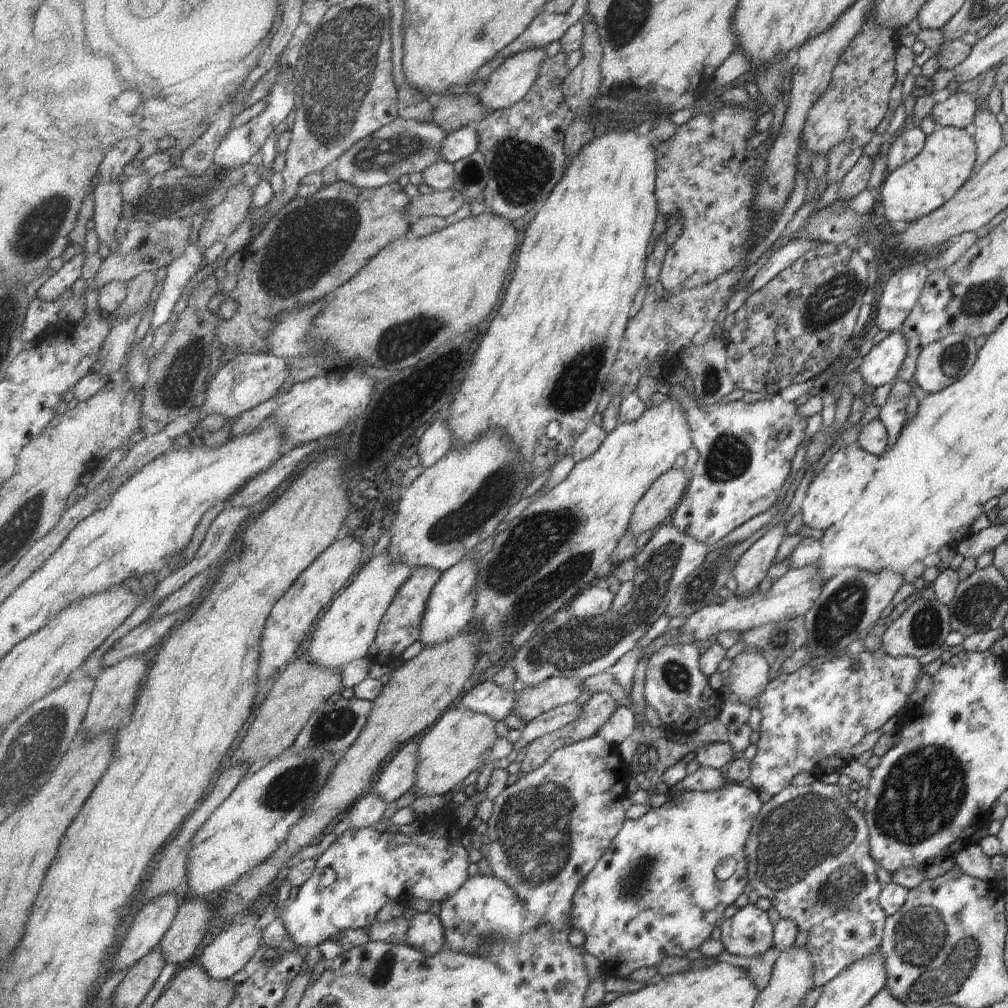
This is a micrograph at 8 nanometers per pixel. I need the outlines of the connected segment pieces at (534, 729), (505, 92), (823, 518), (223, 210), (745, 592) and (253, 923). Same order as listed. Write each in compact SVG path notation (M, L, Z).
M576 702L567 703L529 721L529 726L523 730L521 740L515 744L516 752L523 750L525 746L528 747L534 740L549 732L561 730L564 726L577 722L583 716L581 712L583 712L583 708Z
M544 47L511 56L486 79L476 97L491 112L511 108L531 92L545 58Z
M856 444L840 447L833 452L829 461L821 468L815 470L815 476L808 484L801 502L801 520L803 525L815 530L827 530L835 524L850 508L861 498L867 486L867 479L874 474L879 456L861 450Z
M247 184L234 186L227 200L211 209L199 234L199 250L224 242L245 220L253 202L253 192Z
M777 522L758 538L734 563L732 576L736 582L733 596L749 596L765 578L766 570L775 558L777 546L785 535L786 522Z
M254 912L239 915L230 925L215 932L215 939L203 949L197 963L203 966L203 970L207 970L207 974L215 980L232 979L235 974L246 968L247 964L255 958L257 950L264 945L264 934L257 927L257 922L259 915Z

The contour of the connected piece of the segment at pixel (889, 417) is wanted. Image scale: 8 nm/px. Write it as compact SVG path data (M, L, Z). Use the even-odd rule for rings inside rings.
M894 380L883 406L873 410L873 416L883 423L887 433L887 446L883 452L887 452L895 444L899 431L906 423L905 406L907 406L912 389L912 384L903 380Z

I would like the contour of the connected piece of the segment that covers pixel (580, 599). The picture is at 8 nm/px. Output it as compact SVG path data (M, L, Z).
M592 586L575 597L567 609L573 618L595 618L612 610L615 597L611 590Z

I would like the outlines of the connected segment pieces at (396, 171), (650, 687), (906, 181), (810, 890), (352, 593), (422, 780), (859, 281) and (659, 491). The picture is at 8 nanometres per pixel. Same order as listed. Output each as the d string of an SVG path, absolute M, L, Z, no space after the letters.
M397 117L395 122L383 126L378 132L364 138L347 150L346 154L332 162L341 181L351 183L361 189L378 189L383 185L397 182L401 176L422 172L431 164L441 160L441 144L448 132L437 124L419 119Z
M668 641L656 648L645 671L644 700L651 706L660 717L663 726L674 724L677 732L683 736L683 724L687 724L691 717L695 718L695 728L709 724L719 714L719 698L717 694L707 686L707 678L697 668L699 650L695 648L696 643L680 645L680 642Z
M936 126L933 132L925 136L923 148L907 164L902 164L890 172L877 190L876 198L883 207L883 217L892 226L895 222L915 222L926 214L937 210L944 202L947 202L961 185L972 175L975 164L975 142L963 128L955 126Z
M816 780L813 783L801 787L794 787L793 785L787 785L781 792L772 796L764 804L761 803L761 808L754 820L753 828L750 829L750 836L747 837L745 846L745 852L747 856L747 882L755 894L759 898L767 898L770 906L773 906L777 910L780 918L787 918L791 920L799 932L805 932L807 934L807 942L804 946L805 950L809 954L809 960L811 960L811 966L813 968L813 987L822 987L827 984L831 978L837 976L839 972L845 970L849 964L853 964L855 960L859 958L865 958L869 954L875 954L879 948L882 928L884 920L886 919L885 913L881 910L878 903L879 892L881 892L881 883L877 882L875 877L875 862L870 857L868 851L868 832L863 813L858 811L847 800L847 793L842 791L842 788L834 784L833 781Z
M386 550L372 558L362 567L353 583L334 598L319 620L311 644L302 656L309 656L315 664L325 668L346 667L354 660L367 657L391 602L395 600L399 588L413 576L414 570L405 562L391 562Z
M463 706L448 709L442 717L426 731L419 742L419 762L417 762L417 780L415 788L419 796L448 796L461 789L463 781L471 776L471 772L479 772L485 766L495 742L499 738L495 732L496 721L473 710L465 710Z
M820 243L751 293L734 312L733 325L724 333L727 337L727 370L731 382L745 392L759 392L768 397L791 384L815 378L839 356L853 332L859 305L871 295L863 286L866 270L865 262L859 258L856 250L849 250L843 243Z
M684 468L666 472L635 507L629 530L639 536L647 530L668 524L688 488L690 476Z

